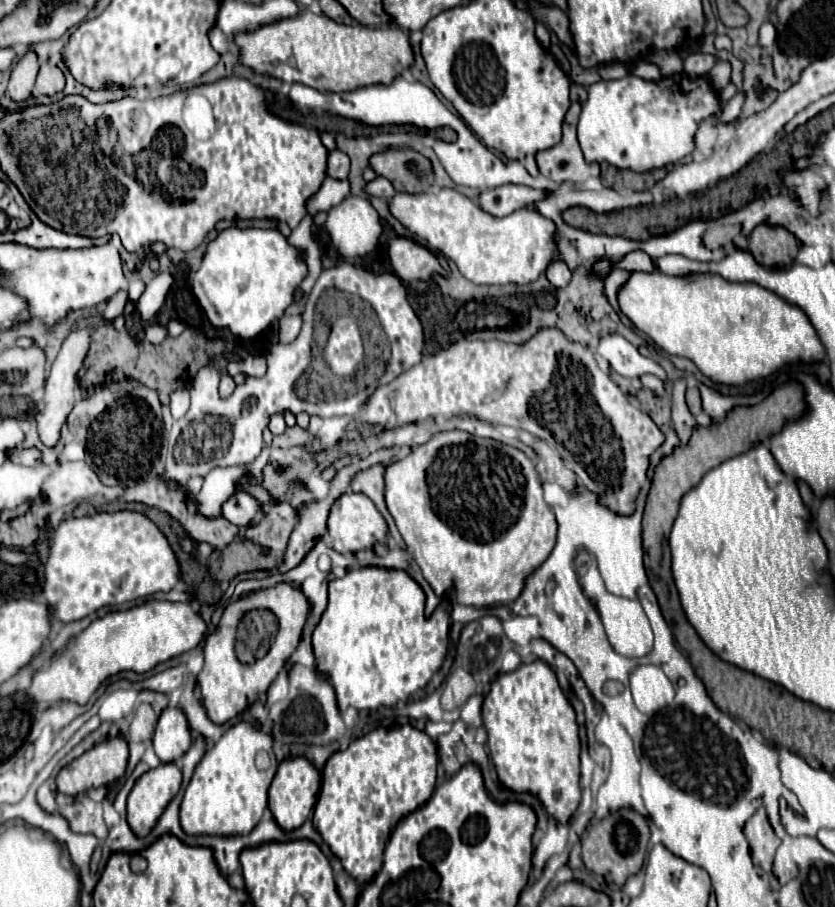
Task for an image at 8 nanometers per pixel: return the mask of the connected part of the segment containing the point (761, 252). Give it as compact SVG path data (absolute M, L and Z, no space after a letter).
M759 225L749 237L749 253L763 267L789 265L797 255L797 239L783 227Z

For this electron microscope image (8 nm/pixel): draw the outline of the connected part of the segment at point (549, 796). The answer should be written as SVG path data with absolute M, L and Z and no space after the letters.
M533 661L523 663L515 671L497 677L497 681L491 683L491 691L483 699L483 725L487 729L489 755L497 771L499 785L517 793L533 793L557 823L569 823L581 799L579 727L575 721L575 711L561 691L551 667L545 661Z

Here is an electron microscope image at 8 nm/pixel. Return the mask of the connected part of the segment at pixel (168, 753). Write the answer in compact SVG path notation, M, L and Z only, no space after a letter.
M177 707L163 709L155 727L153 749L161 763L177 761L191 747L191 731L185 725L185 713Z

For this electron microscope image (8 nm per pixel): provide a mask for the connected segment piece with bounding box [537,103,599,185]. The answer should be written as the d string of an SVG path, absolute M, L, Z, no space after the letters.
M571 103L563 123L563 139L553 149L537 153L537 167L543 177L555 183L581 185L589 177L599 177L599 163L587 163L577 141L577 119L581 103Z

